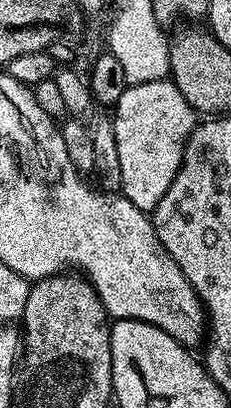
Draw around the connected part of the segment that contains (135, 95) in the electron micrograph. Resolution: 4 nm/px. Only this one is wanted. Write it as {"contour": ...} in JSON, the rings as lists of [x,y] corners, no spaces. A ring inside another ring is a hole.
{"contour":[[[170,78],[133,83],[113,105],[117,154],[121,160],[121,194],[137,209],[151,213],[165,197],[177,169],[181,169],[183,150],[197,126],[197,113],[181,97]]]}

